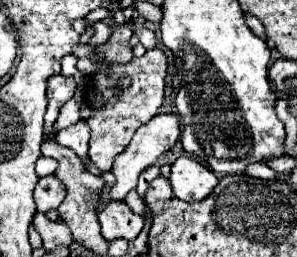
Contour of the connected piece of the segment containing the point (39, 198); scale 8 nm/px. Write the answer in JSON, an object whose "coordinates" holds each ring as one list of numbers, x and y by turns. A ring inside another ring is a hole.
{"coordinates":[[55,174,39,178,39,182,35,186,37,212,47,212,51,208,59,208,59,204,65,200,65,196,67,196,65,184]]}

